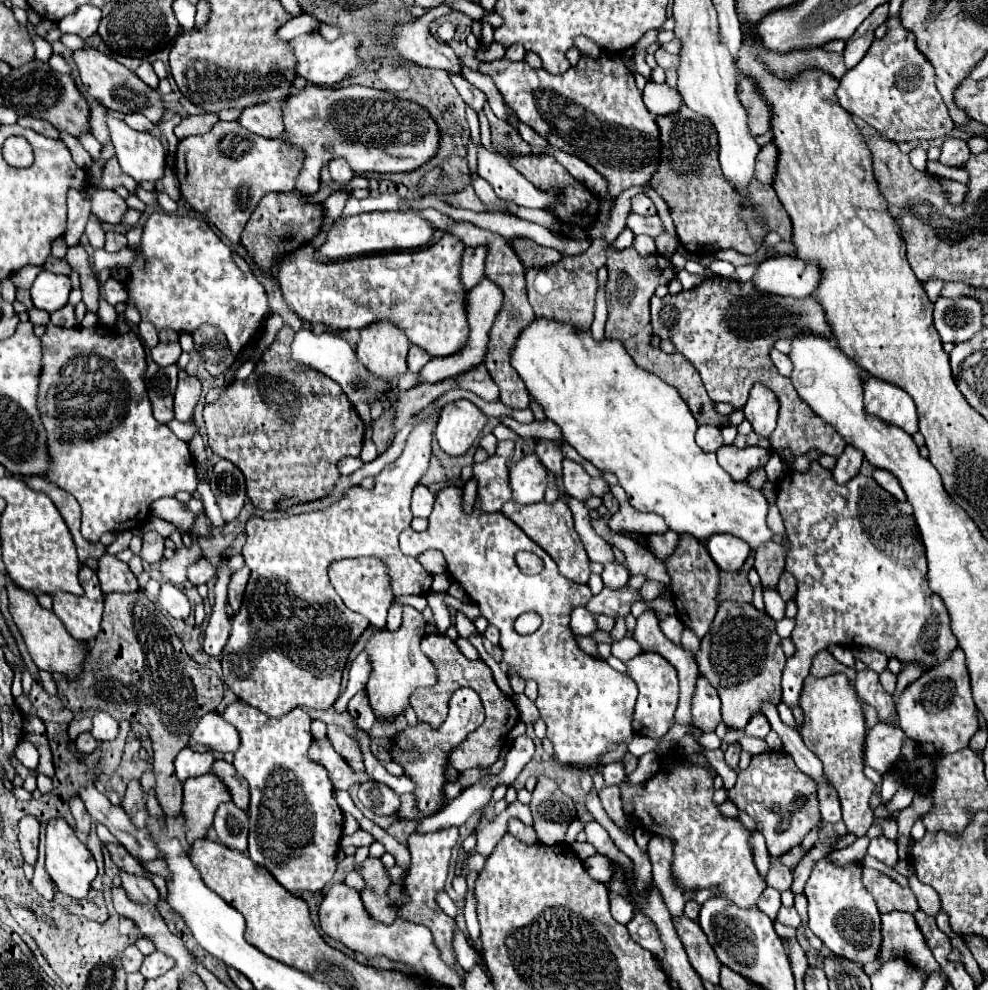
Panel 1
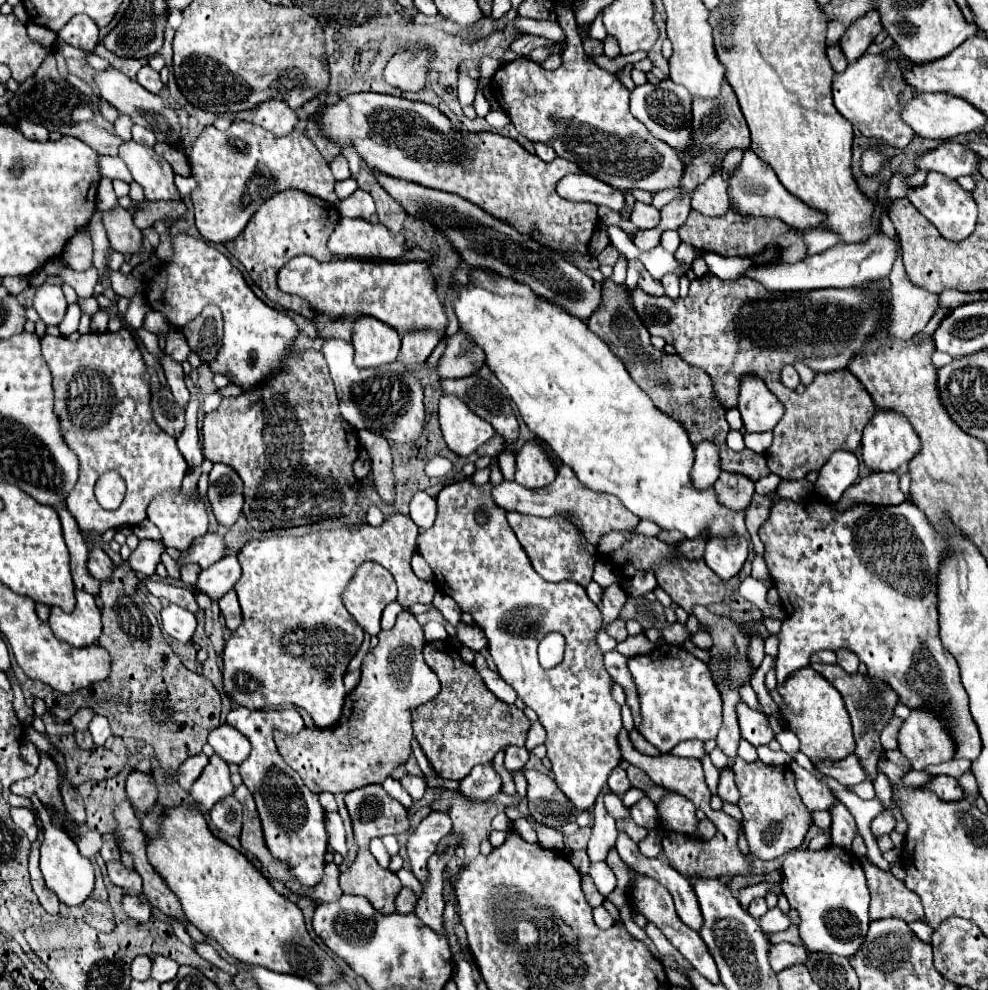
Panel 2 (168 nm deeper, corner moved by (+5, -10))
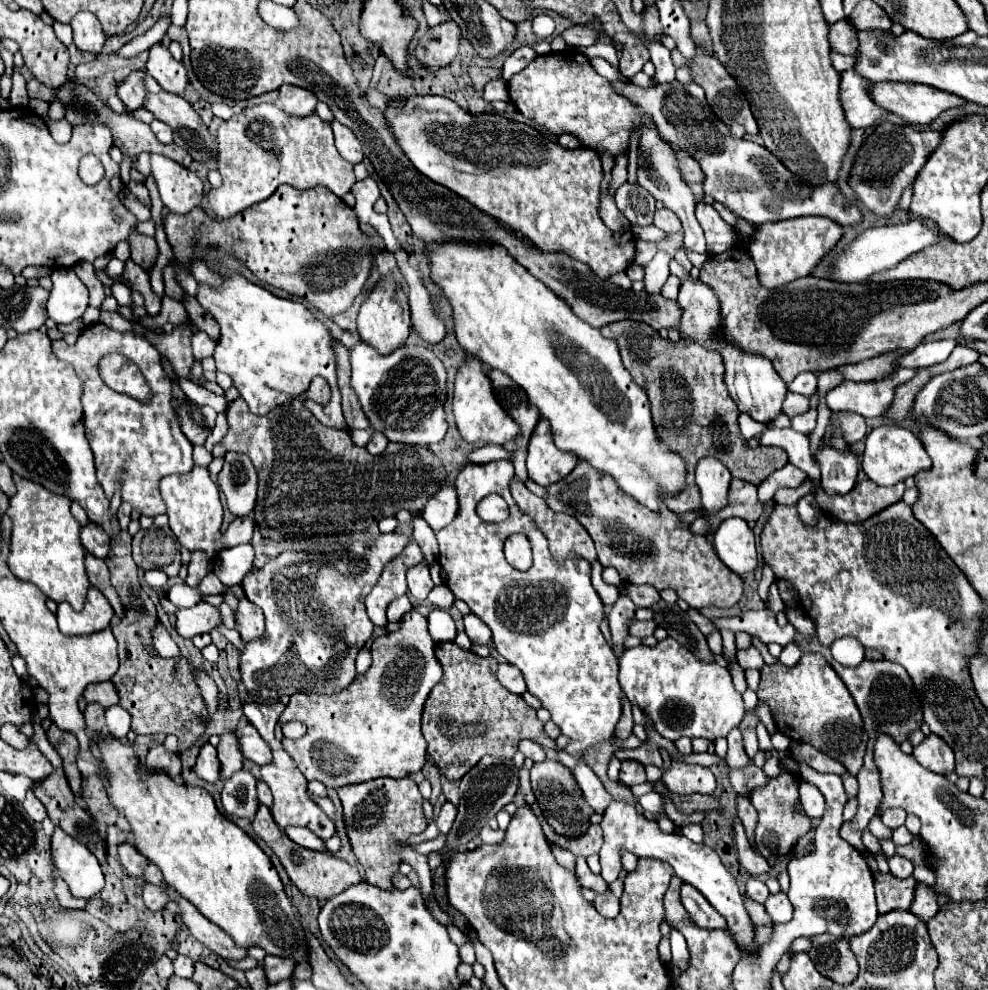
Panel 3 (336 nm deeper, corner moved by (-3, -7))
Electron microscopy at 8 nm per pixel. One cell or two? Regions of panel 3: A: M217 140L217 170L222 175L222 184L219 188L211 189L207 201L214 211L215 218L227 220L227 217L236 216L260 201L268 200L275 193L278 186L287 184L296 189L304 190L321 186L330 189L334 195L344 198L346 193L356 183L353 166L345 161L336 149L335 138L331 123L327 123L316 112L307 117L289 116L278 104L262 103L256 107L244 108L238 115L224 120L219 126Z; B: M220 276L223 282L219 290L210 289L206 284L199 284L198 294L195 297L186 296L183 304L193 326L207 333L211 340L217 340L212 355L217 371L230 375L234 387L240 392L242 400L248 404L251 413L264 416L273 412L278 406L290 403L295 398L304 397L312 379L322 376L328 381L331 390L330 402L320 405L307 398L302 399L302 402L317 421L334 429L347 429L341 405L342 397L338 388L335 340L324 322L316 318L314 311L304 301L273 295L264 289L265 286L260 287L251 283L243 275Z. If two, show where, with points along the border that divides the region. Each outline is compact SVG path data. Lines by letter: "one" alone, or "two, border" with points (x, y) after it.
A: one
B: two, border (196, 296), (195, 299), (207, 310), (219, 326), (217, 340)

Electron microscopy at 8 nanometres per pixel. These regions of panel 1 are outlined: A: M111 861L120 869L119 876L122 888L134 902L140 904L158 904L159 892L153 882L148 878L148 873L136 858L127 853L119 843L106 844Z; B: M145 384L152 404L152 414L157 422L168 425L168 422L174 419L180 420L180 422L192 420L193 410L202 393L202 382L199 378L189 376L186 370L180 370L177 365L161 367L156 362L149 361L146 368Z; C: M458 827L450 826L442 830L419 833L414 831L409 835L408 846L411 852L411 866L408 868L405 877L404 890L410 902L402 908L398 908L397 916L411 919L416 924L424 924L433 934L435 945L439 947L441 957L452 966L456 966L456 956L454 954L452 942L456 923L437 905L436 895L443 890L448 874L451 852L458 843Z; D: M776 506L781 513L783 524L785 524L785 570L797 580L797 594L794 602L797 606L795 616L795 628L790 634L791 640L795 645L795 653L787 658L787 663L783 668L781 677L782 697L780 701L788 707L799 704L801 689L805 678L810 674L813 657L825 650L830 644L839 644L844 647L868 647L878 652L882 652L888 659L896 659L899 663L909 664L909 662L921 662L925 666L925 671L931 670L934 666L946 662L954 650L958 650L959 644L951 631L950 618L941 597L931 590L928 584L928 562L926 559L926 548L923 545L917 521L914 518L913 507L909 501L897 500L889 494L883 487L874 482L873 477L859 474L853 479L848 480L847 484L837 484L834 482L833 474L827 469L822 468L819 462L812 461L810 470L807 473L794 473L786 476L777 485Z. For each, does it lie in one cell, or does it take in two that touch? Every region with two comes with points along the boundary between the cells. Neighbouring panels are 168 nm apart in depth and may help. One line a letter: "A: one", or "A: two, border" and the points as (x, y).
A: two, border (120, 870), (123, 869), (129, 873), (145, 875), (147, 877)
B: two, border (179, 369), (173, 395), (174, 418)
C: one
D: one

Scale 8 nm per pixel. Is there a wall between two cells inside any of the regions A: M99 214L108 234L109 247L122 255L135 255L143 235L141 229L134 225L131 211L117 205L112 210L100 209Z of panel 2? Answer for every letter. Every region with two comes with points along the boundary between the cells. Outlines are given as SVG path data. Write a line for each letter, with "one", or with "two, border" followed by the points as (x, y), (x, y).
A: one

